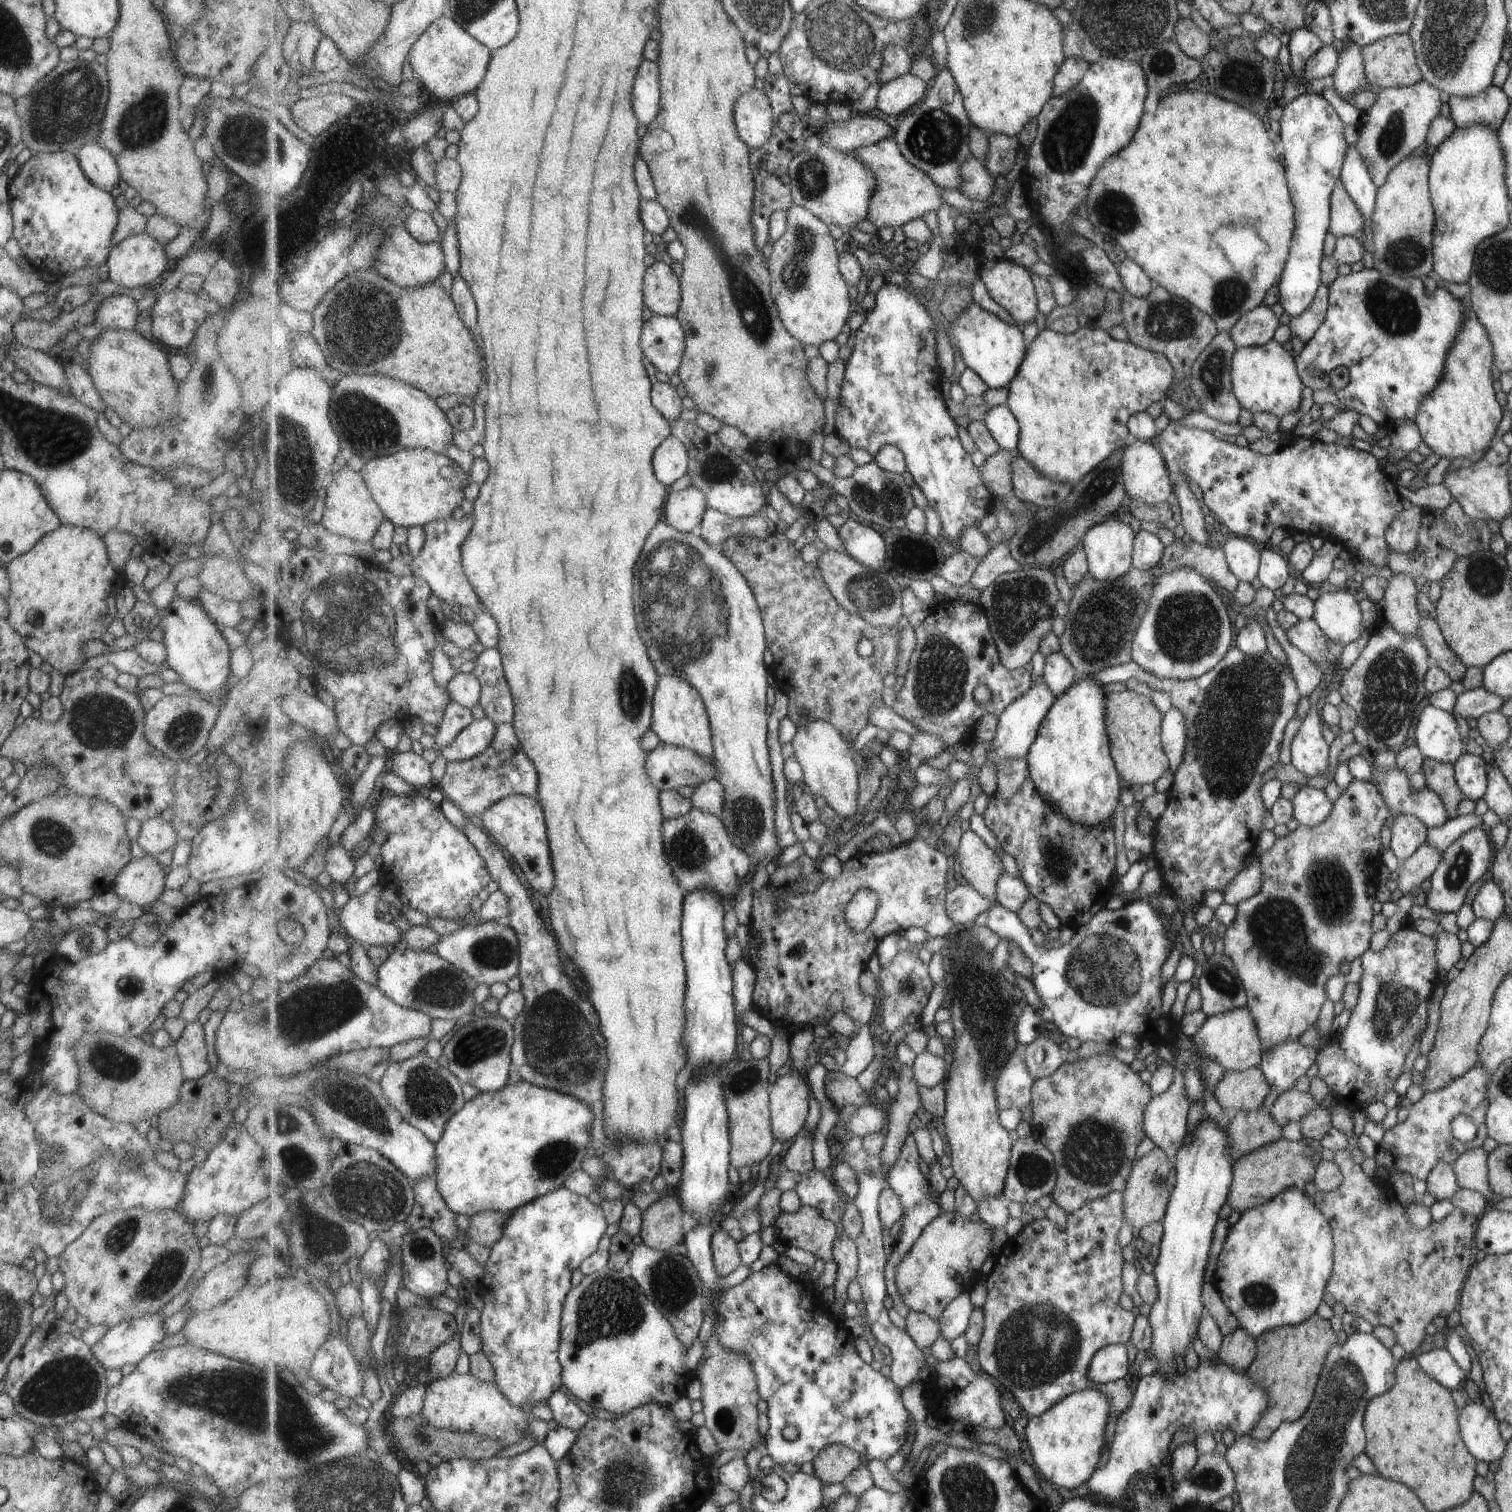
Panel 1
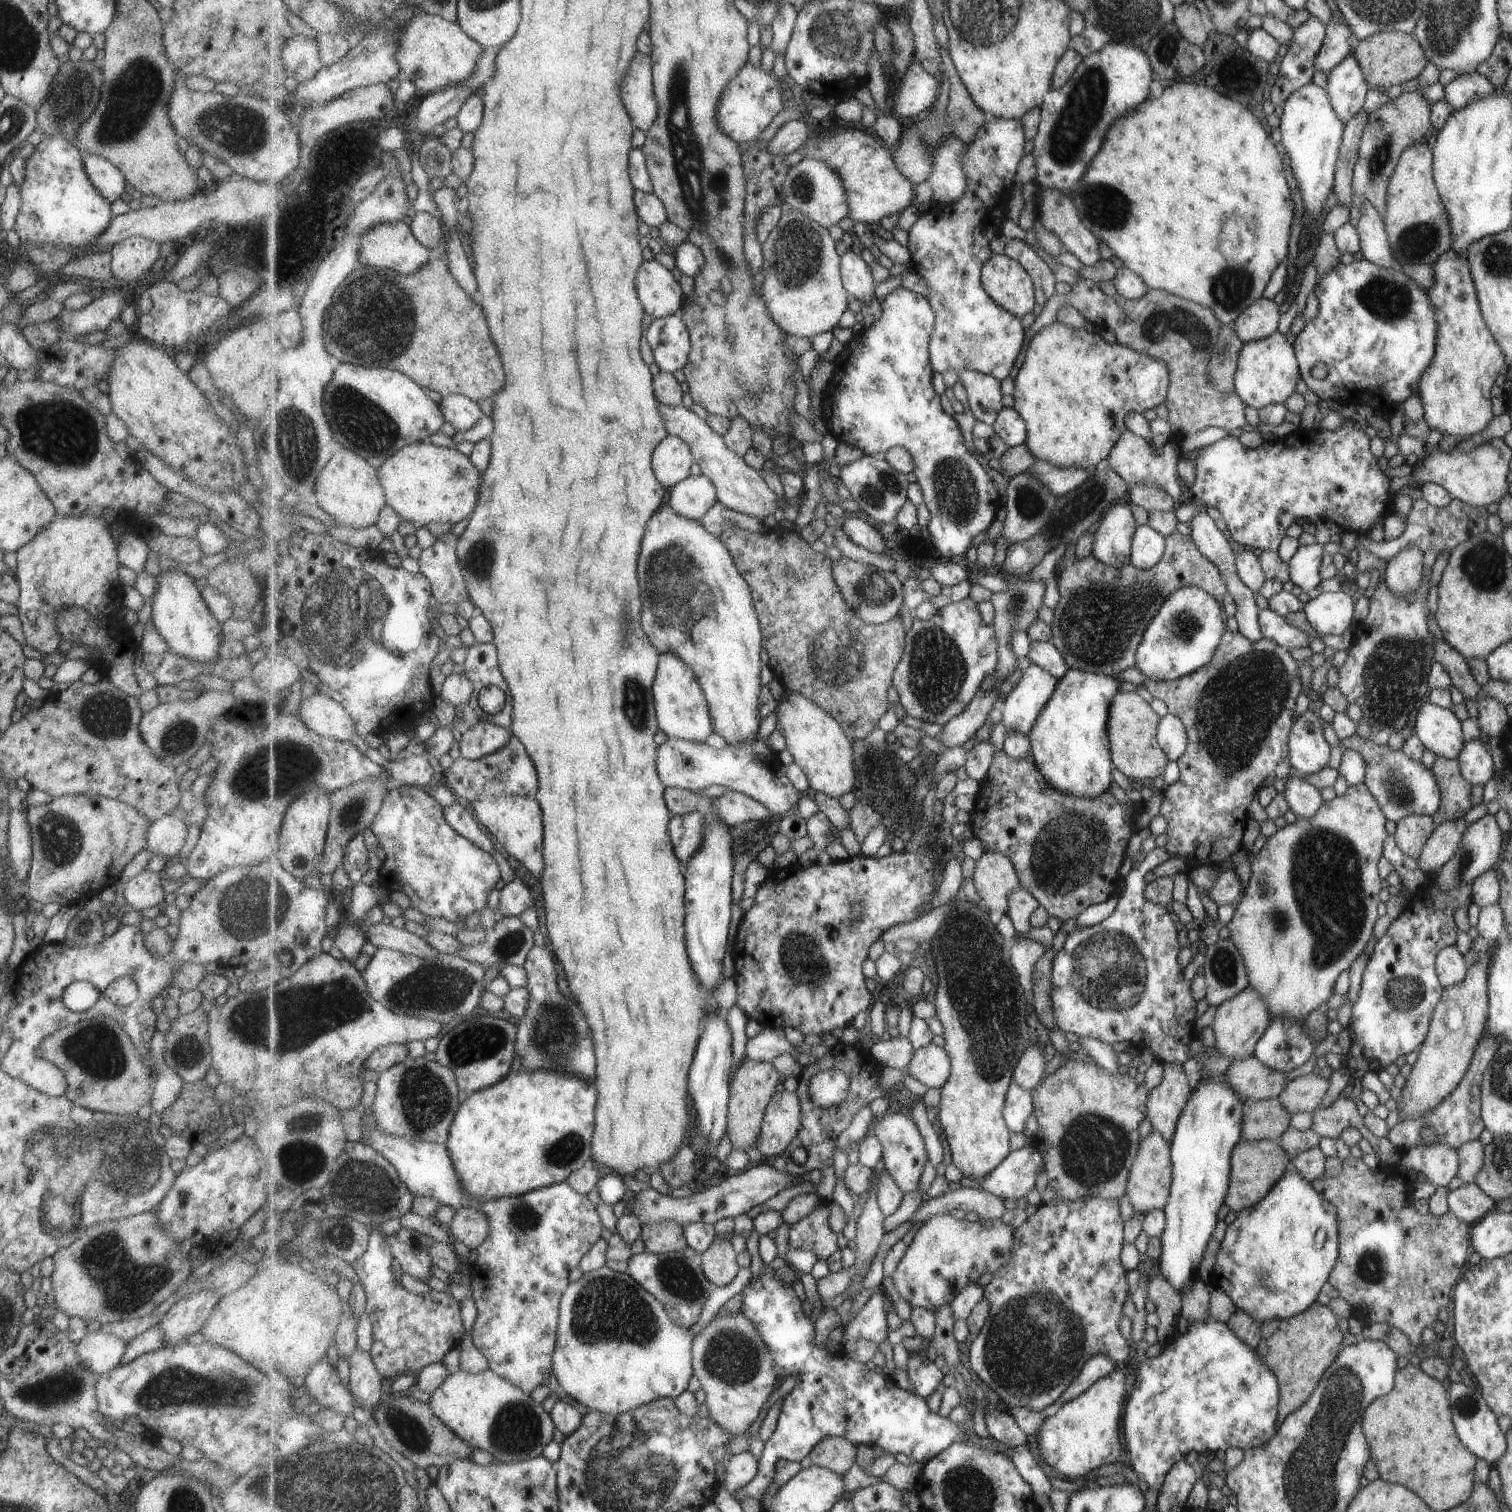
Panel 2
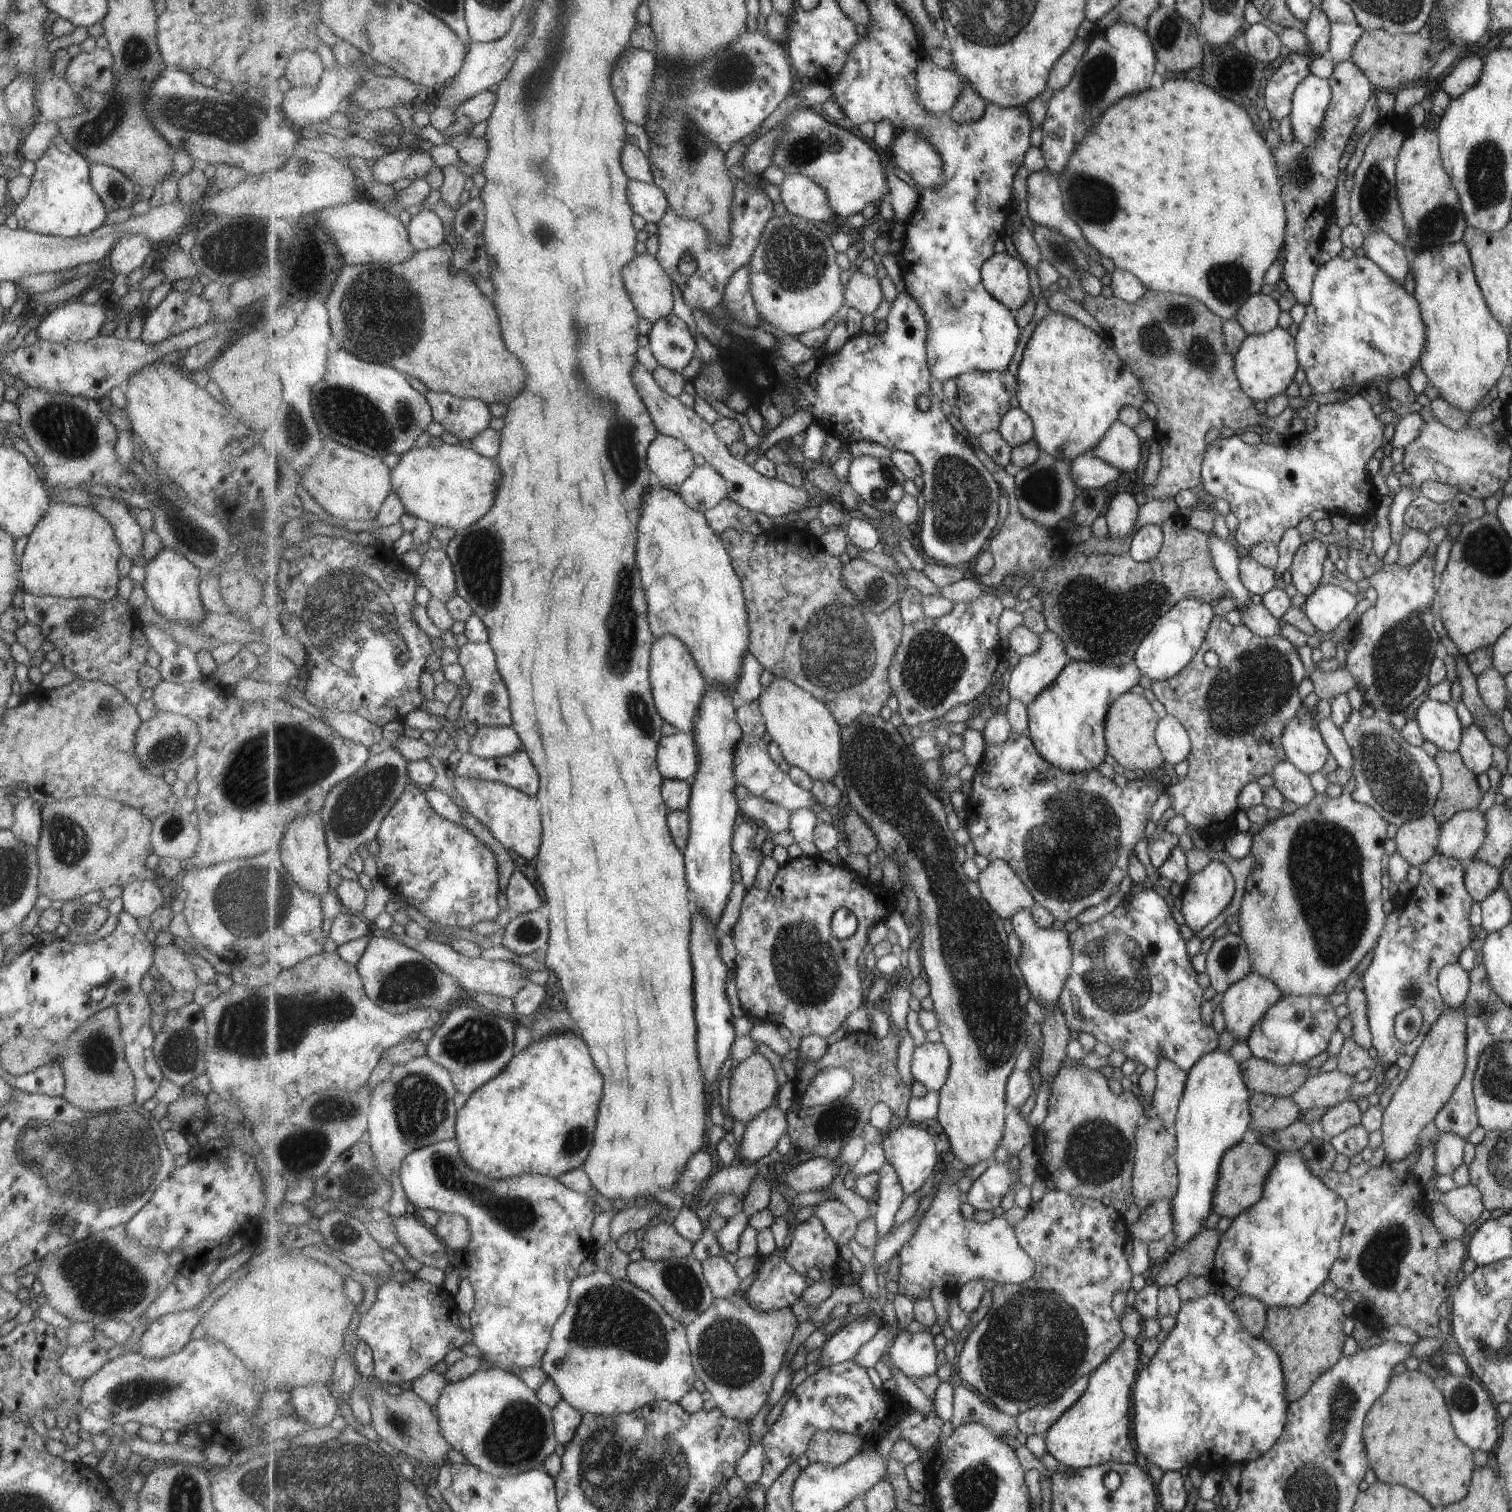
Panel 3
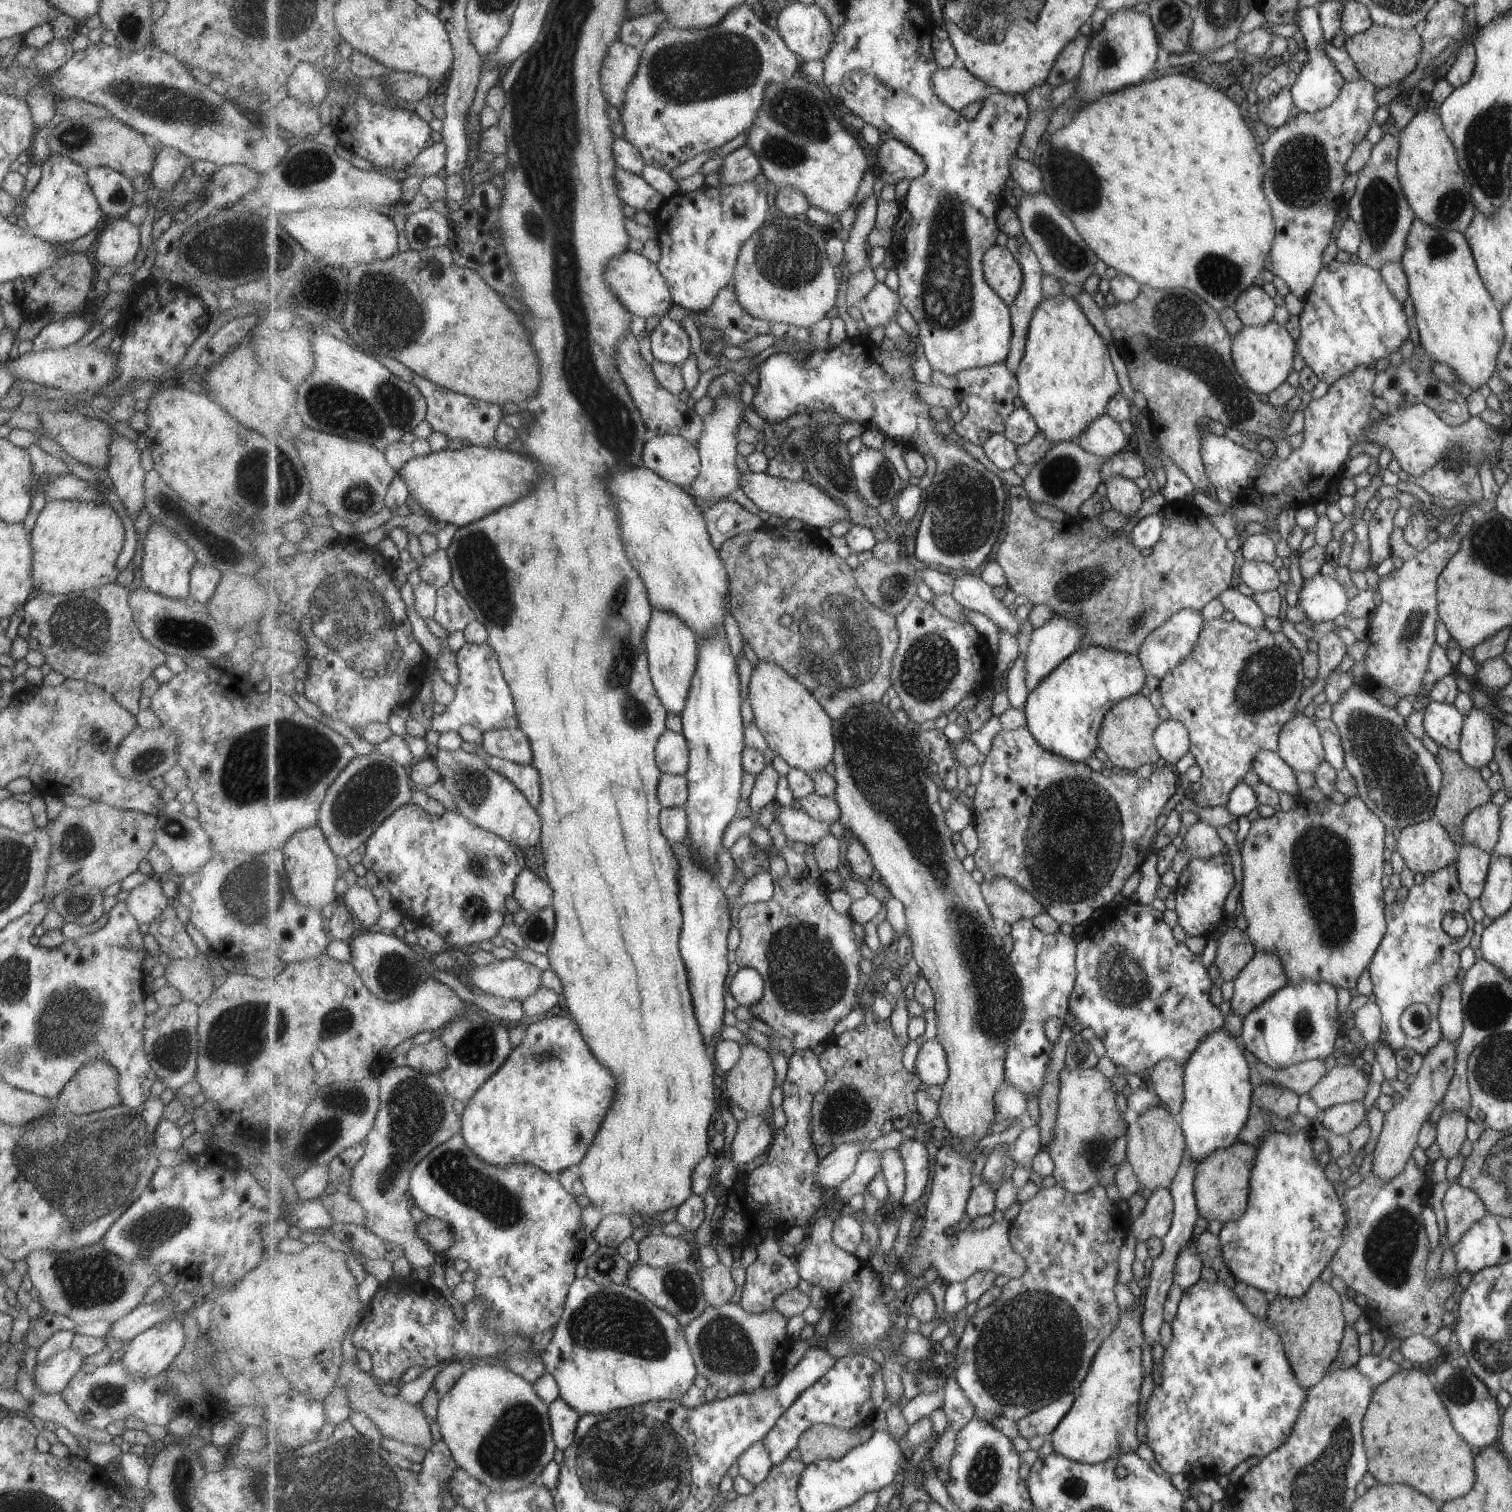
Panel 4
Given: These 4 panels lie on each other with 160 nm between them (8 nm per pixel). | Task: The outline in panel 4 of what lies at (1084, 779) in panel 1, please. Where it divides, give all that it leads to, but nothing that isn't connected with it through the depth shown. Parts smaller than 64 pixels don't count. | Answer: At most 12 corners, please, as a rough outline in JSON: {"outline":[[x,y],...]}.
{"outline":[[1081,647],[1030,692],[1041,746],[1085,762],[1139,692],[1132,654]]}

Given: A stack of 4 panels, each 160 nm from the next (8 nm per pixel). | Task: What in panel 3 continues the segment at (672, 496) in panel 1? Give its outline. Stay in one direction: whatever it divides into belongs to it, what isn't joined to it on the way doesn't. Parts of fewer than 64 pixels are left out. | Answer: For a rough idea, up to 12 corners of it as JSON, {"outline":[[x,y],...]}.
{"outline":[[704,462],[677,490],[706,513],[728,498],[728,484]]}

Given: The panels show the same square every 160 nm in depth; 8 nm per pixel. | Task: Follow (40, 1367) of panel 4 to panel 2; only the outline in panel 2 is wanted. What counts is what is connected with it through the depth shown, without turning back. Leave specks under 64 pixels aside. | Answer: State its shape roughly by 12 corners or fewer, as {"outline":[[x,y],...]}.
{"outline":[[99,1330],[75,1346],[99,1376],[120,1364],[127,1342]]}

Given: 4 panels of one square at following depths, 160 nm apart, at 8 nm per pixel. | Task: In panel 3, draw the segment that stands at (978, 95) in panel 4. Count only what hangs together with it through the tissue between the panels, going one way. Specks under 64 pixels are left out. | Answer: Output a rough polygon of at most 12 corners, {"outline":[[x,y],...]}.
{"outline":[[926,54],[916,73],[918,95],[939,115],[958,104],[967,78]]}

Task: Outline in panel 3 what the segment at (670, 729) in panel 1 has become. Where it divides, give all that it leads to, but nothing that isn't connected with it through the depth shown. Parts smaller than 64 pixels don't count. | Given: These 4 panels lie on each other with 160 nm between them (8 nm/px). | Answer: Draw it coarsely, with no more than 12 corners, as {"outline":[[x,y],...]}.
{"outline":[[654,638],[658,713],[694,732],[706,678],[686,642]]}

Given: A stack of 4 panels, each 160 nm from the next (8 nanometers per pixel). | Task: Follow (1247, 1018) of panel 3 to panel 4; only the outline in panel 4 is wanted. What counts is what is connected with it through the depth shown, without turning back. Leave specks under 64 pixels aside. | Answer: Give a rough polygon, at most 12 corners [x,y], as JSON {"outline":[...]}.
{"outline":[[1255,951],[1233,981],[1241,1018],[1288,983],[1277,955]]}

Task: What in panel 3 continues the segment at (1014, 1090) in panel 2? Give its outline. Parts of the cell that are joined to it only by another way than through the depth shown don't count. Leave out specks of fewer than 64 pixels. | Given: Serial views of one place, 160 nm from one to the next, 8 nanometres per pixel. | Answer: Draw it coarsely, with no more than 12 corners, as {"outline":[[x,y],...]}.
{"outline":[[1011,1107],[1006,1132],[993,1161],[1008,1162],[1029,1142],[1036,1129],[1020,1109]]}

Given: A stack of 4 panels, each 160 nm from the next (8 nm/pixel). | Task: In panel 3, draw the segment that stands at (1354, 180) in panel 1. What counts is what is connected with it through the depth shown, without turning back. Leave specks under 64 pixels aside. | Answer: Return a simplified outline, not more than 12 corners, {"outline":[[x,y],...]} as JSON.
{"outline":[[1385,233],[1362,239],[1370,258],[1397,284],[1410,272],[1406,250]]}

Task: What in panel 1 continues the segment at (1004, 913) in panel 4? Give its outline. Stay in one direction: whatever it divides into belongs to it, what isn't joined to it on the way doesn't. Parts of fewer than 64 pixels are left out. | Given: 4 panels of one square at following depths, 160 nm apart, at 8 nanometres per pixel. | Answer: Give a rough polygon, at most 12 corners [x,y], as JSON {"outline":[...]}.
{"outline":[[971,829],[957,852],[961,879],[995,901],[1003,860]]}

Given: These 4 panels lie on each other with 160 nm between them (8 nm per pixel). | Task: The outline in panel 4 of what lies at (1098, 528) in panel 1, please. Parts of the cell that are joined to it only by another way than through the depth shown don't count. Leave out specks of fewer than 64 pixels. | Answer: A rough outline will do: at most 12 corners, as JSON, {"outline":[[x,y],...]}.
{"outline":[[1131,479],[1104,480],[1110,508],[1131,518],[1141,504],[1141,491]]}

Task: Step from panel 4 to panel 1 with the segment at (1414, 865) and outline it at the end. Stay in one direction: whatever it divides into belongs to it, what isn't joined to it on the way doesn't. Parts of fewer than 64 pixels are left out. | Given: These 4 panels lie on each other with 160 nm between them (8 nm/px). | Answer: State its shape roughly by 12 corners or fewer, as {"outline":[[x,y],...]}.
{"outline":[[1397,815],[1388,848],[1400,862],[1426,842],[1426,823]]}

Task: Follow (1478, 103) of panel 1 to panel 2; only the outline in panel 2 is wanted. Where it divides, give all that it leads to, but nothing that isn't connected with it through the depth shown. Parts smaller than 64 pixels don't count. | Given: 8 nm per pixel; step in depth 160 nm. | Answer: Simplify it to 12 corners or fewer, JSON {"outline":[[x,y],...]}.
{"outline":[[1476,71],[1455,76],[1443,99],[1452,110],[1495,94],[1487,78]]}

